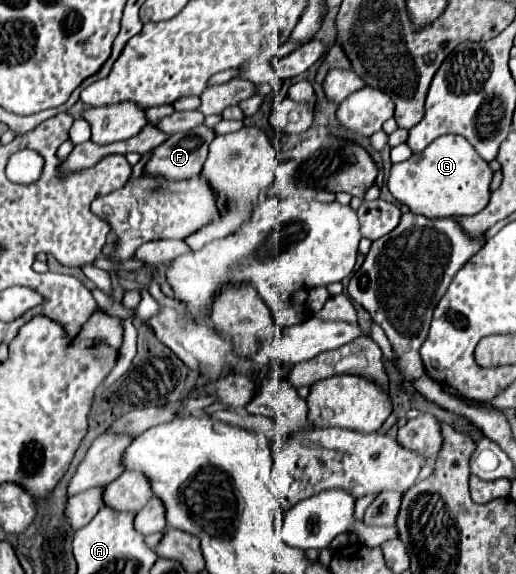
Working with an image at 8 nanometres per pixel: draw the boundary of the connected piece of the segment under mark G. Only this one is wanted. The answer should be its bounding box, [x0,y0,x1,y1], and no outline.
[389,134,493,218]

